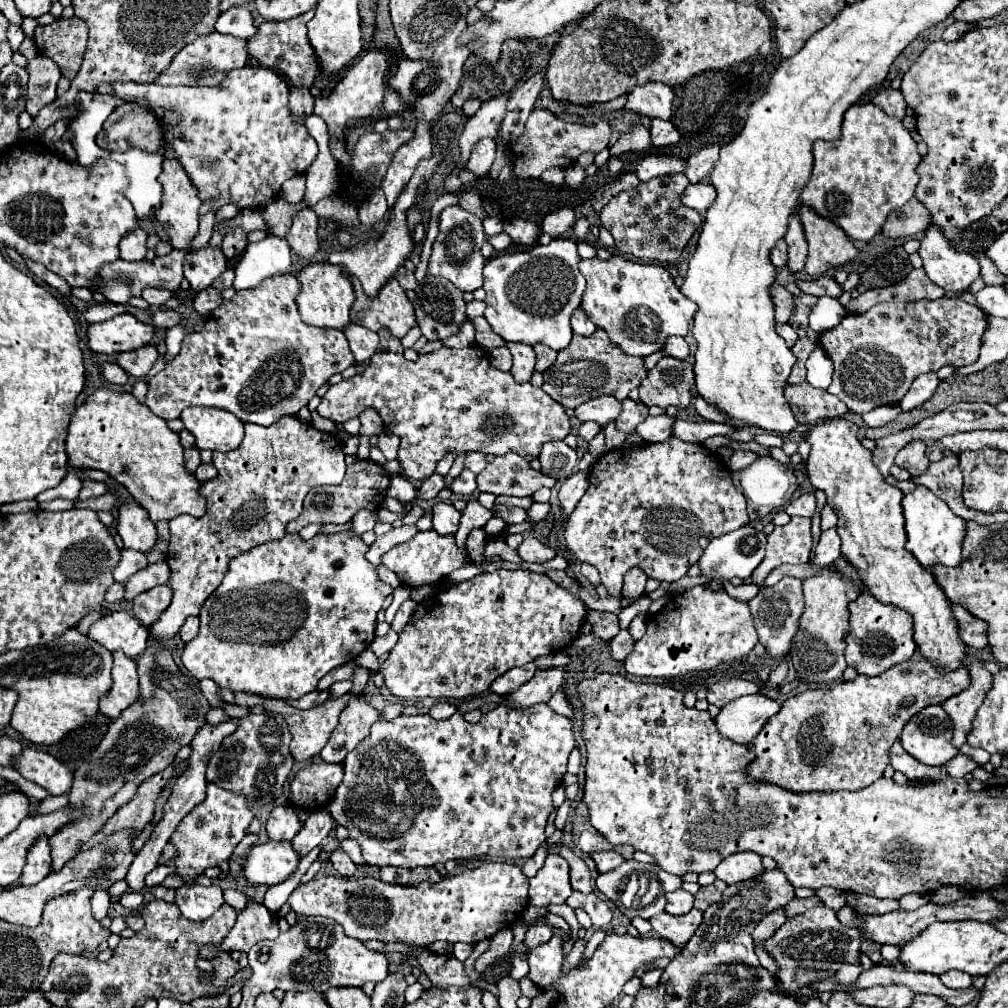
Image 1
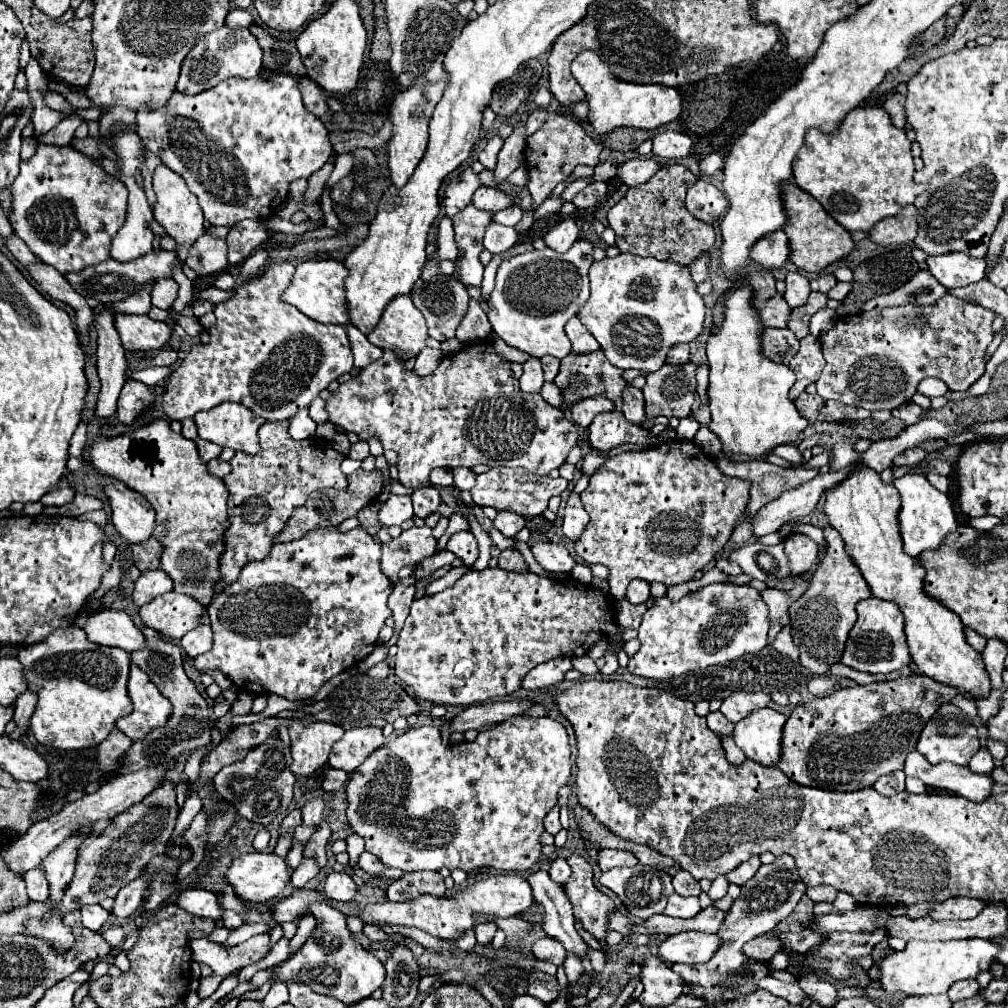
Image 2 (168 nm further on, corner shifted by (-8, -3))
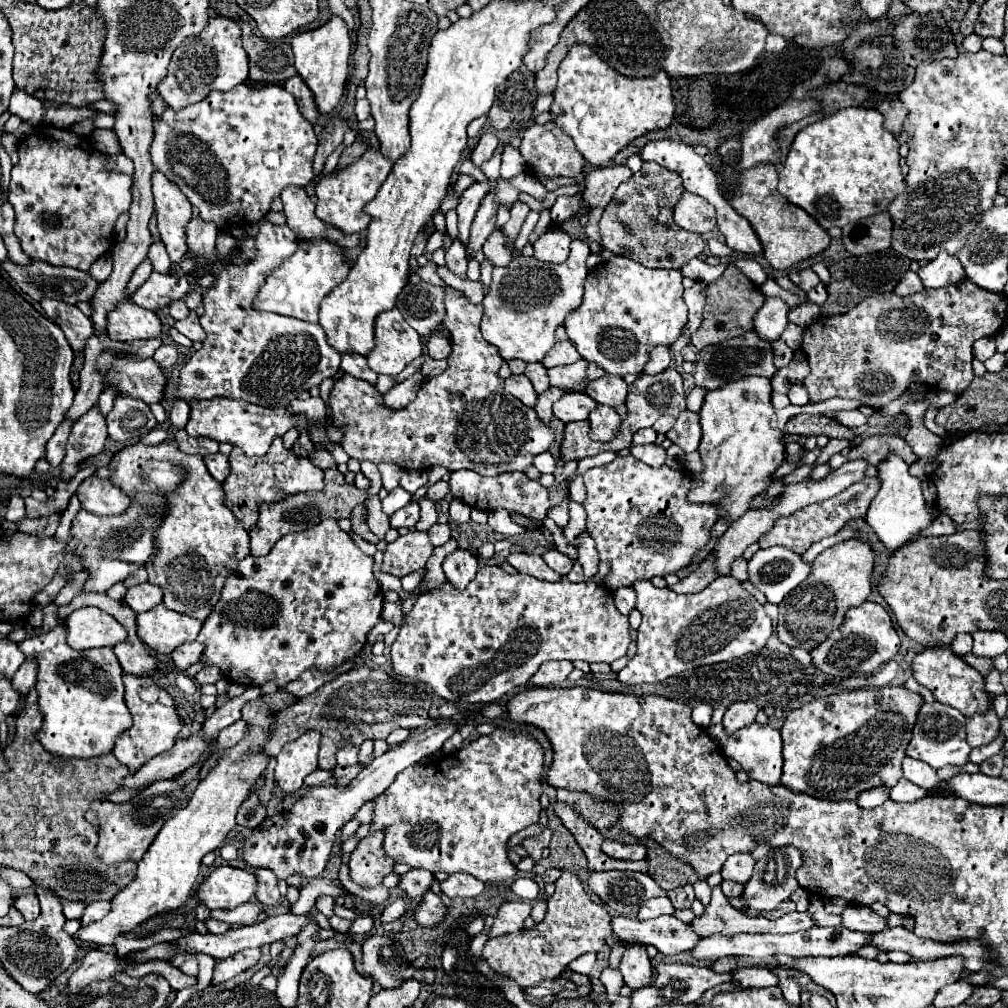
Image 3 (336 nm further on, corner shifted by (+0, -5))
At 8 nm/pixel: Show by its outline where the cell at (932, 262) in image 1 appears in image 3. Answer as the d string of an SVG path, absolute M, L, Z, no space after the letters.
M939 253L933 261L927 265L921 265L917 271L921 283L925 289L939 289L953 283L959 283L965 279L965 271L957 257L951 257L949 253Z

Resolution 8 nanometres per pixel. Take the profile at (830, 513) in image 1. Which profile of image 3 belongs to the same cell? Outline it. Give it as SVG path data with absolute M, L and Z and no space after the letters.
M861 539L837 543L817 555L811 575L779 603L777 633L781 643L787 643L789 647L803 647L807 651L823 643L823 639L827 639L827 635L843 623L845 611L851 605L861 605L867 601L867 595L871 593L869 579L873 573L873 563L873 549Z

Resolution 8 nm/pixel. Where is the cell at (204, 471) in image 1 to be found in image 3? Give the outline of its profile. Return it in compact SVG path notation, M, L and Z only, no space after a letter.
M215 453L215 455L205 455L203 457L203 461L205 461L205 467L209 469L209 473L217 479L217 481L225 481L227 479L227 475L229 475L229 459L225 457L225 455L221 455L221 453Z

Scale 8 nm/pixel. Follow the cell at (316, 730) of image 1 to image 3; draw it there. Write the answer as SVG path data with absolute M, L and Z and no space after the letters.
M307 731L299 739L287 743L283 751L275 757L275 783L281 791L293 793L303 785L303 779L317 769L319 753L319 733Z

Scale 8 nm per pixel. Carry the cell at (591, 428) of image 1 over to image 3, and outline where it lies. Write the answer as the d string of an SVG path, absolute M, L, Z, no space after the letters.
M597 405L591 415L589 415L589 421L591 421L591 439L593 441L601 441L601 443L607 443L615 437L615 431L619 427L619 415L613 407L609 405Z

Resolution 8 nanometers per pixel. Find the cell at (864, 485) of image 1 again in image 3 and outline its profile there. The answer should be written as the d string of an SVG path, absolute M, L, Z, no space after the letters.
M933 647L929 651L923 651L923 653L915 655L915 659L913 659L913 677L917 679L919 685L927 687L933 693L935 701L959 709L965 717L973 717L975 713L983 715L991 705L991 701L985 693L983 675L977 673L973 667L969 667L965 661L961 661L959 655L955 655L951 649Z

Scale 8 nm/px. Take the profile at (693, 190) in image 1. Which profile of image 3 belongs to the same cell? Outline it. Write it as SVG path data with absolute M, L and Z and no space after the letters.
M683 193L677 205L673 207L675 223L691 233L705 235L715 229L715 209L697 195Z

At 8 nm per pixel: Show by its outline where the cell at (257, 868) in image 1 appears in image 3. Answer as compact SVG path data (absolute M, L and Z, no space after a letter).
M229 865L217 867L197 889L199 905L207 909L233 909L253 899L257 879L253 873Z

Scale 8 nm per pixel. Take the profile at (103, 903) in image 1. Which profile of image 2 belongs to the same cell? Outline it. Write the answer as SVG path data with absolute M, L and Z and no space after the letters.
M85 905L81 909L81 921L83 925L87 925L93 931L99 931L103 927L103 923L107 921L109 911L105 911L101 905Z

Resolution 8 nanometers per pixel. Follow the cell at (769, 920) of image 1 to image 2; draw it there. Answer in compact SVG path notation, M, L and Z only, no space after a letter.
M771 931L771 933L763 933L763 935L755 937L755 939L751 939L749 943L745 943L743 949L747 951L749 957L767 963L777 951L783 949L783 943L779 941L777 931Z

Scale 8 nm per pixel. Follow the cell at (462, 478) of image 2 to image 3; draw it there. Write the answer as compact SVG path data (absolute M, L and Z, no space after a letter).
M439 481L439 483L435 483L435 485L431 485L431 487L427 489L427 499L431 499L431 501L441 501L447 493L449 493L449 491L447 491L447 481Z

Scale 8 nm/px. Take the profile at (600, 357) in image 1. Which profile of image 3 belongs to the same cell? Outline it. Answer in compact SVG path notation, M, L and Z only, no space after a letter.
M579 359L573 365L547 369L547 373L553 387L577 387L585 379L585 369L587 369L587 361Z

